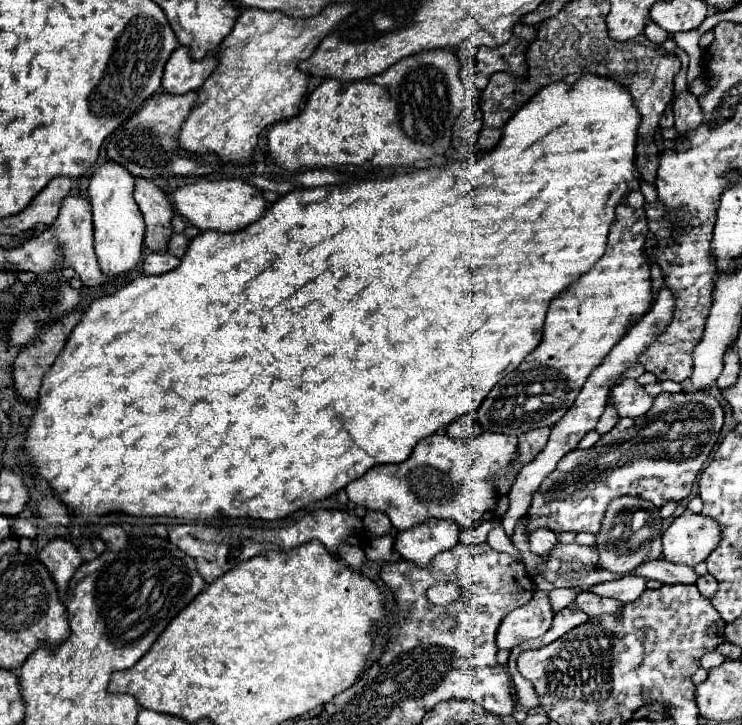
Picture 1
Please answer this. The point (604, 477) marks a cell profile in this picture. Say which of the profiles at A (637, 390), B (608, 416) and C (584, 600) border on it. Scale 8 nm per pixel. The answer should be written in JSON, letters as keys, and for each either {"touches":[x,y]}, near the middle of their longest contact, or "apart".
{"A":{"touches":[648,410]},"B":{"touches":[610,430]},"C":"apart"}

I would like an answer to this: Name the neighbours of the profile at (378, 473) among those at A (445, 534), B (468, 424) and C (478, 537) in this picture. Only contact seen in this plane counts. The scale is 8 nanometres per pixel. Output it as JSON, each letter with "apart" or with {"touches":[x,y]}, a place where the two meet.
{"A":{"touches":[431,519]},"B":{"touches":[461,438]},"C":{"touches":[479,524]}}

